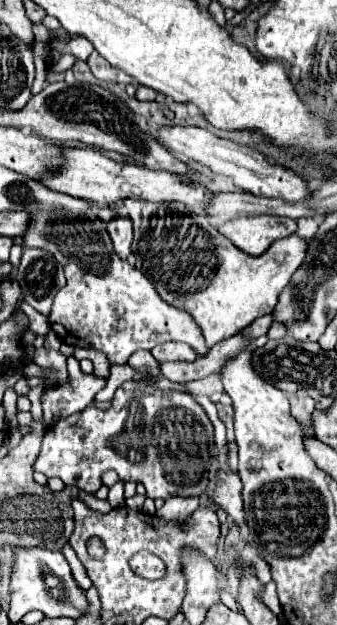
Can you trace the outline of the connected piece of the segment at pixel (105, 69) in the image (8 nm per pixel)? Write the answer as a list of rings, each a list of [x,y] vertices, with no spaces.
[[[96,50],[90,54],[88,58],[88,66],[92,70],[92,74],[98,80],[106,80],[106,82],[122,82],[122,84],[134,84],[134,80],[130,76],[126,76],[126,72],[114,68],[108,64],[108,60],[104,60]]]

